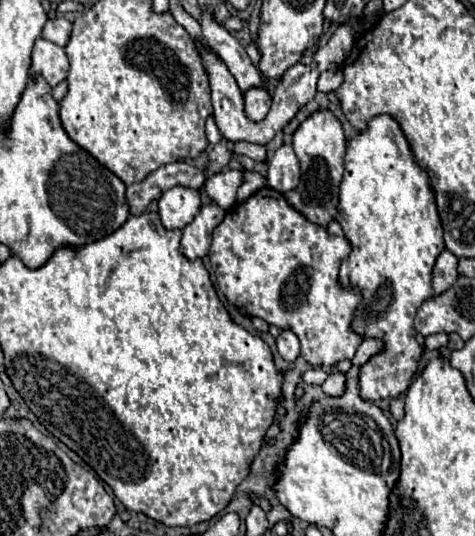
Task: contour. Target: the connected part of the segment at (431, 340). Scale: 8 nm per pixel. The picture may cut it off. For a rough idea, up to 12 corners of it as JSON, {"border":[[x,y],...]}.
{"border":[[429,335],[425,351],[437,351],[447,345],[447,335]]}

